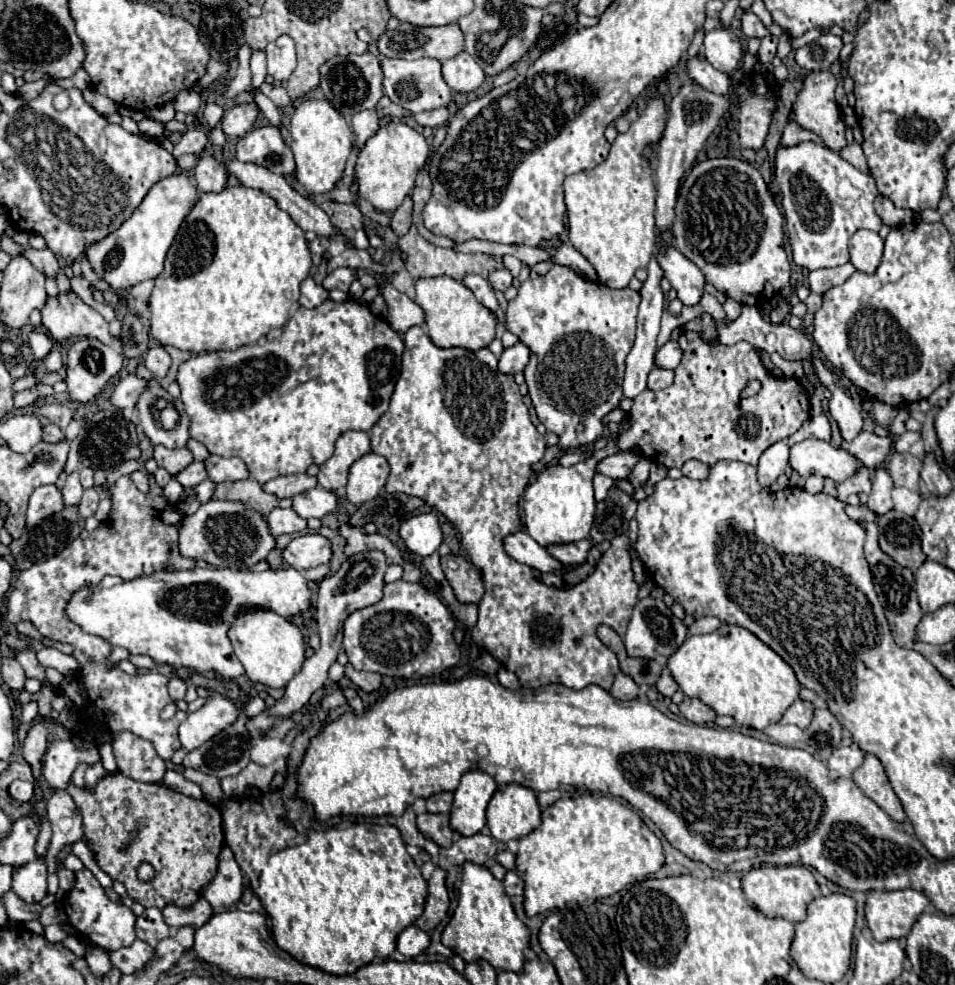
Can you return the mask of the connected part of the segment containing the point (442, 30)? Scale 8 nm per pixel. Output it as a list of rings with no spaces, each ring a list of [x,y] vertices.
[[[399,23],[393,31],[387,29],[383,33],[377,47],[385,57],[433,57],[445,61],[463,51],[463,33],[457,23],[443,27],[415,27],[411,23]]]

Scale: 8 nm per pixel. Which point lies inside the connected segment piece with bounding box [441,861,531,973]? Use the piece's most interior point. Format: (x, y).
(484, 926)

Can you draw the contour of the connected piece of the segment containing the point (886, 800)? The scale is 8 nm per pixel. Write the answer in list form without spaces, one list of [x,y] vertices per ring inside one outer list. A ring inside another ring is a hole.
[[[871,753],[865,755],[863,765],[857,767],[855,773],[853,773],[853,781],[891,819],[895,819],[895,821],[905,821],[907,819],[907,815],[903,811],[903,805],[901,805],[899,797],[895,795],[889,779],[885,775],[885,767],[881,765],[881,761],[875,755],[871,755]]]

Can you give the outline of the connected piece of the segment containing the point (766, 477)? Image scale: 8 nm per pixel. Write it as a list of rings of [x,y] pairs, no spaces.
[[[777,441],[771,447],[763,451],[757,463],[759,471],[759,483],[763,487],[769,487],[779,475],[785,473],[787,469],[787,459],[789,459],[789,445],[787,441]]]

